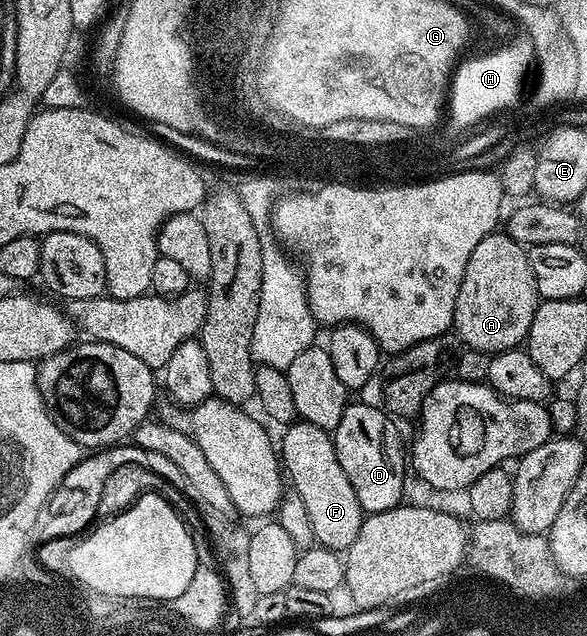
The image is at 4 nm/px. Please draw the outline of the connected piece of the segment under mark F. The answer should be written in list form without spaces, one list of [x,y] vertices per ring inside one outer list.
[[[294,421],[284,428],[285,436],[279,439],[279,458],[284,474],[293,482],[292,490],[303,501],[307,517],[311,517],[313,538],[318,544],[338,553],[348,551],[351,541],[359,537],[363,512],[339,457],[335,457],[330,432],[304,421]]]

